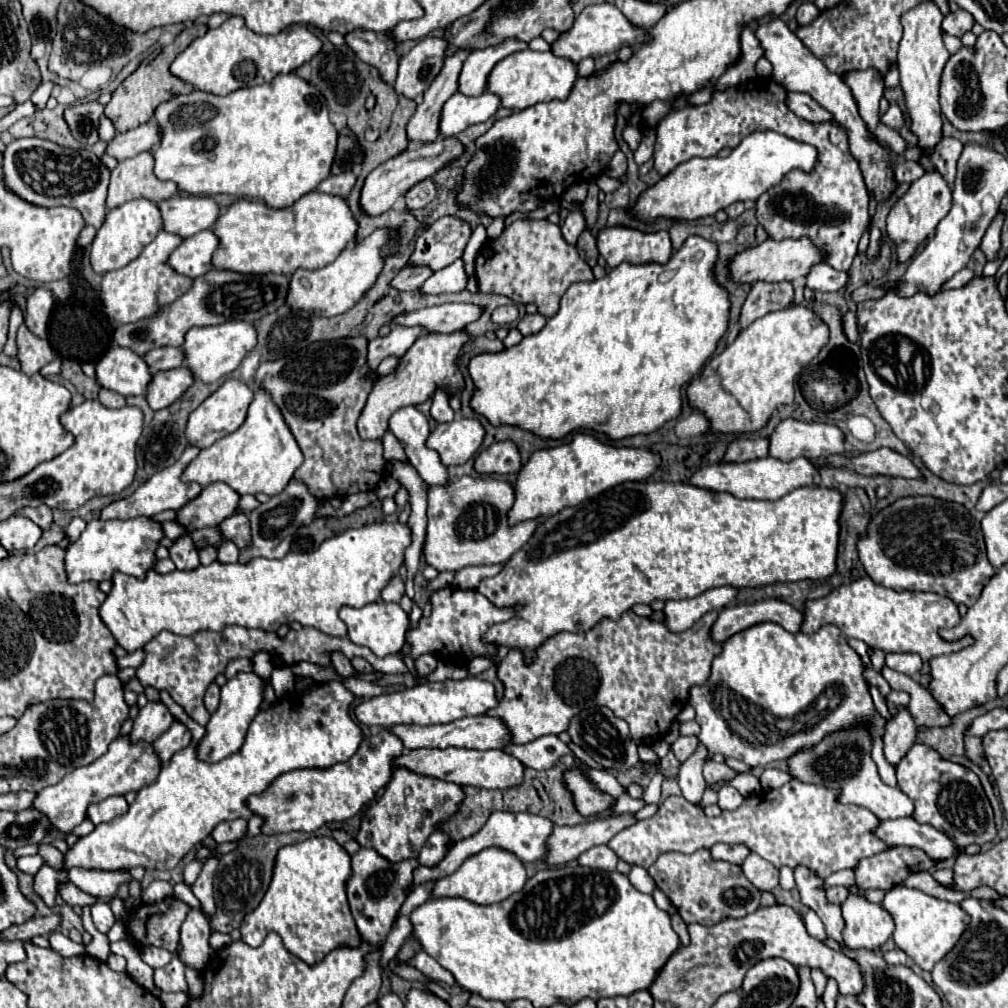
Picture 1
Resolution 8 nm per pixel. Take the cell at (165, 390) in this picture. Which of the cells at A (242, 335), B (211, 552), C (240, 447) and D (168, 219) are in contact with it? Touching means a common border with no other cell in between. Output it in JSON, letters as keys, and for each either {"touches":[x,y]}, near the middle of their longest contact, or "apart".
{"A":{"touches":[189,370]},"B":"apart","C":"apart","D":"apart"}

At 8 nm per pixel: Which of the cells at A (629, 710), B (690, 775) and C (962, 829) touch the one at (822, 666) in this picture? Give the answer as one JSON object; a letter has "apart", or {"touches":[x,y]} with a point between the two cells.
{"A":{"touches":[707,677]},"B":{"touches":[705,746]},"C":{"touches":[896,777]}}

